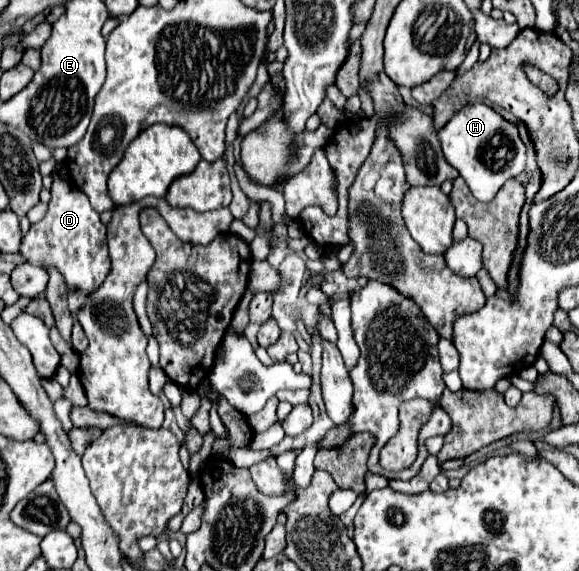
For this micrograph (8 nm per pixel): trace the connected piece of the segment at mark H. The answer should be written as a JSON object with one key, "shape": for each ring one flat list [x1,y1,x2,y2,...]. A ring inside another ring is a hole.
{"shape":[[471,104,461,108,439,130,439,142,443,148,445,160,459,170,471,194,481,202,489,202,509,178,515,178,525,170,527,154,525,154,523,142,519,140,517,126,501,118,493,108,485,104]]}

